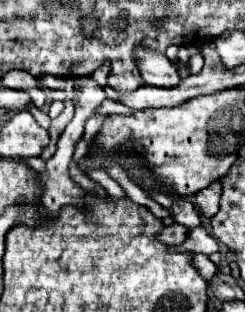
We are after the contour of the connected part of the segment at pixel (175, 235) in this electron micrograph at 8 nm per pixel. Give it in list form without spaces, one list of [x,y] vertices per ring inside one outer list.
[[[174,223],[174,225],[170,225],[168,229],[164,229],[160,233],[160,241],[168,243],[168,245],[182,245],[184,239],[186,239],[186,233],[188,233],[188,229],[184,225]]]

